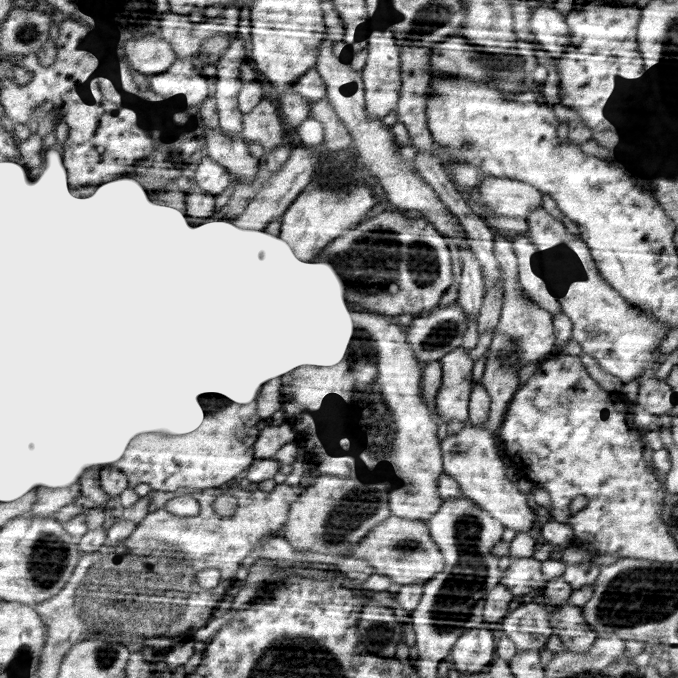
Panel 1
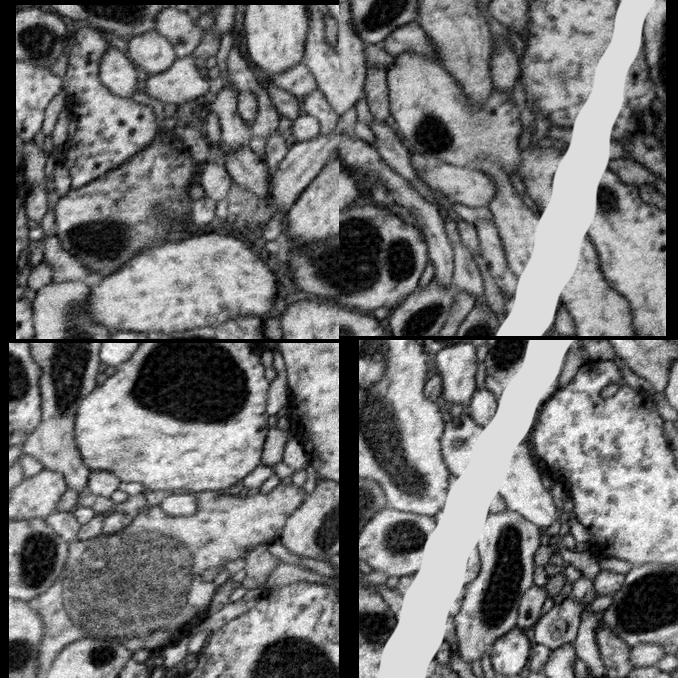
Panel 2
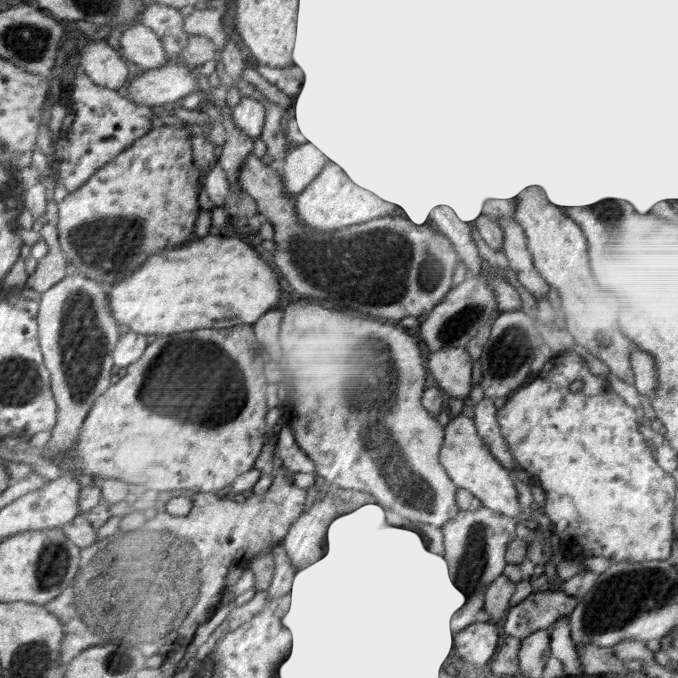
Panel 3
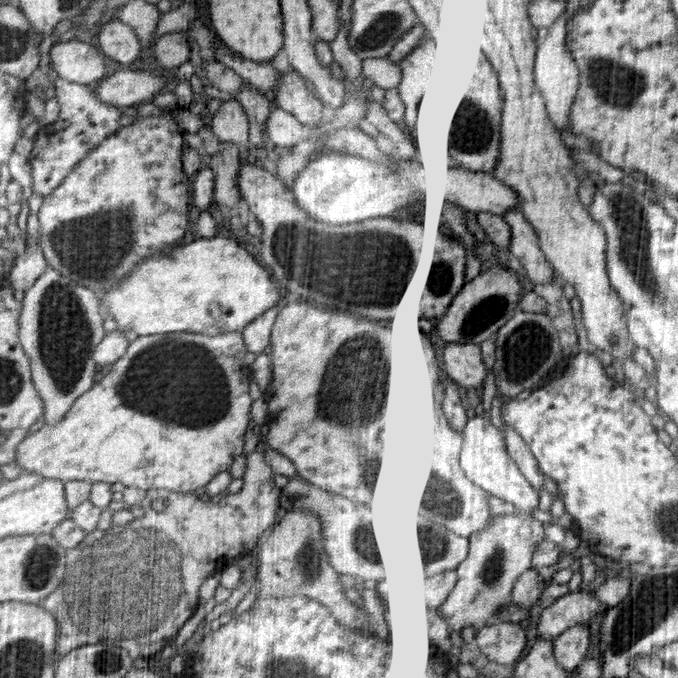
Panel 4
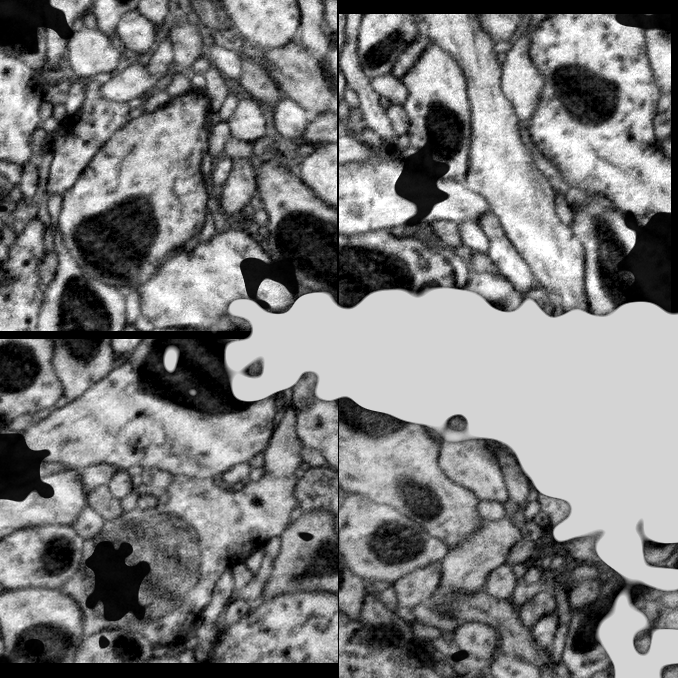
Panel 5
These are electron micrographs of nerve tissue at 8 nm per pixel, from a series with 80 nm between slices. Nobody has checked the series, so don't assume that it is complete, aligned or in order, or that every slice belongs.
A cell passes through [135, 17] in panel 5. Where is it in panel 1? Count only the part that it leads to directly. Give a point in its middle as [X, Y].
[151, 55]

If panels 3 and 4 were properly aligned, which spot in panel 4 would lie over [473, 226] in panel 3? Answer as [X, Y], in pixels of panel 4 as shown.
[482, 227]

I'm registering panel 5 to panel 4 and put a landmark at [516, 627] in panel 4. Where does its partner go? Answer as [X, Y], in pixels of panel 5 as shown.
[490, 626]

